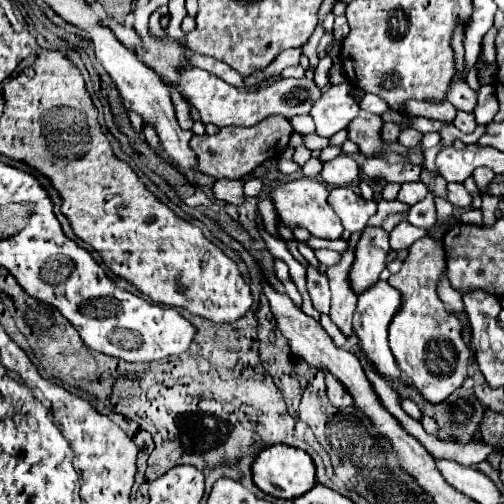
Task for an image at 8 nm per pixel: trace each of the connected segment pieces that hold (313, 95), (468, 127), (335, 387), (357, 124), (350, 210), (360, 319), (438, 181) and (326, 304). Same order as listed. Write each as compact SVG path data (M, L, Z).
M135 8L133 14L135 14L133 28L135 28L137 36L141 38L141 42L135 46L135 56L145 66L149 66L167 86L177 88L179 94L185 98L185 102L199 112L203 124L215 124L219 128L223 128L223 126L255 126L257 122L261 122L269 116L291 118L295 114L307 114L309 108L313 106L313 100L317 100L317 96L321 96L321 90L315 86L315 82L307 80L307 78L301 78L301 80L283 78L257 92L237 90L235 86L227 84L219 76L193 66L189 62L193 52L185 44L173 42L167 36L165 38L153 36L149 32L149 20L143 14L143 8Z
M457 112L453 124L455 124L461 132L467 132L467 134L471 134L471 132L477 128L477 124L475 124L475 116L469 114L469 112Z
M325 374L325 382L327 382L329 402L331 402L337 410L343 410L343 408L347 408L347 406L353 404L353 400L349 400L349 392L345 392L345 388L341 388L339 380L335 380L333 376Z
M359 110L355 120L347 126L347 136L353 140L363 154L371 154L377 148L387 148L379 140L379 130L381 130L381 118L377 114L371 114L367 110Z
M331 188L329 192L329 206L341 218L345 230L359 232L365 228L367 220L377 212L377 204L365 202L359 194L351 188Z
M377 282L373 288L365 290L359 296L357 312L353 316L353 330L355 330L355 336L359 338L359 348L361 348L363 356L369 360L369 364L375 368L377 374L389 378L391 382L403 382L401 370L397 368L393 354L389 352L389 344L387 344L387 328L389 328L393 316L401 310L401 304L403 304L403 298L401 298L399 290L395 290L387 282Z
M423 170L421 182L423 182L429 190L433 190L437 196L445 196L445 186L447 186L447 182L445 182L441 176L433 176L429 170Z
M311 264L307 268L307 292L311 296L311 302L313 302L315 310L328 315L331 304L329 280L327 280L325 274L319 274L317 268L311 266Z

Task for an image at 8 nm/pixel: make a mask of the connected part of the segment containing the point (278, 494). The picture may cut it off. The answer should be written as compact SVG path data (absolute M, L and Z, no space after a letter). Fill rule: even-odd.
M273 444L273 446L263 448L251 464L251 474L253 474L255 486L261 492L271 494L275 498L285 498L285 500L303 496L303 492L309 492L309 488L315 486L315 464L311 456L287 444Z

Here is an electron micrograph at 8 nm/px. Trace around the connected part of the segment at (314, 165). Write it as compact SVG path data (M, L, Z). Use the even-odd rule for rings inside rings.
M311 156L311 158L303 164L301 170L303 170L305 176L311 176L311 178L319 176L319 172L321 172L321 162L319 162L319 158L317 158L317 156Z

